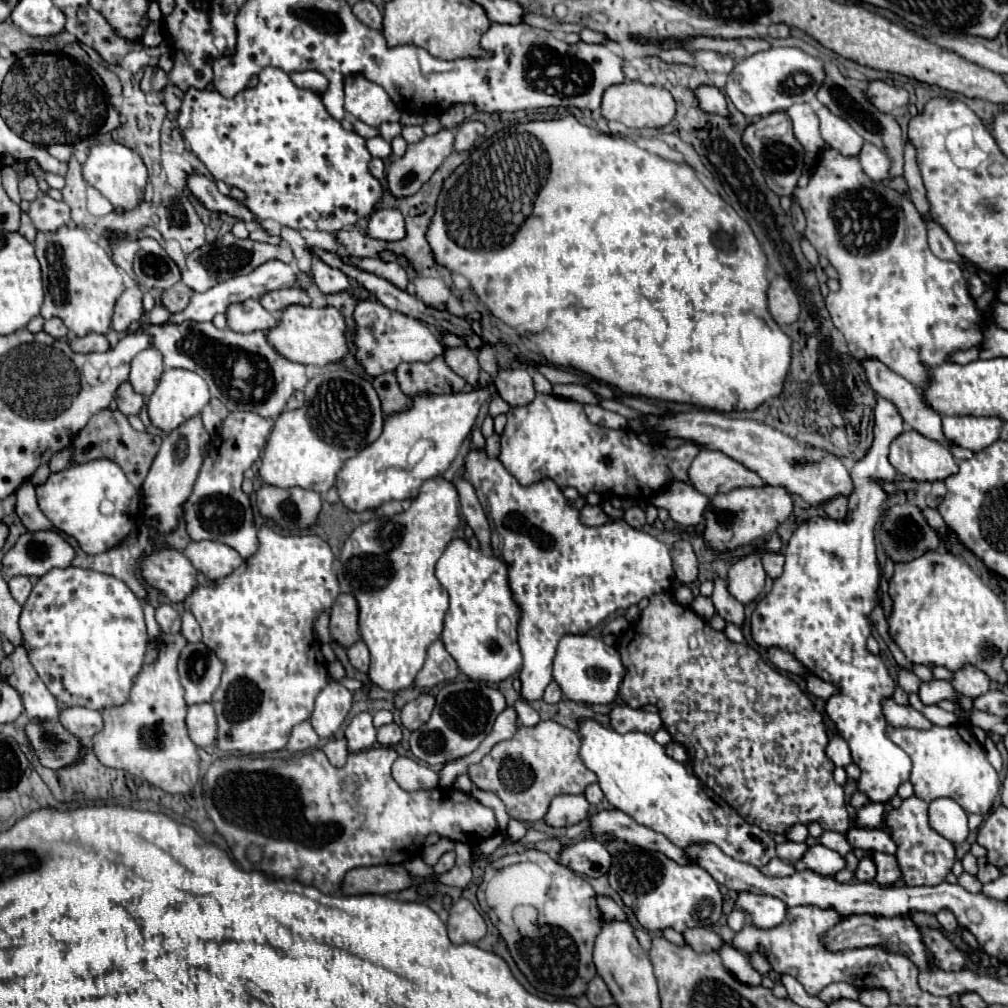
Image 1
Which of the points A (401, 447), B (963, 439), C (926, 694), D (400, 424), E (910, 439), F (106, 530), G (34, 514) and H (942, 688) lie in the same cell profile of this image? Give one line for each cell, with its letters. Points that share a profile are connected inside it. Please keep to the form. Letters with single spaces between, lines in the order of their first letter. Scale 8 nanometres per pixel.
A D
B
C H
E
F
G

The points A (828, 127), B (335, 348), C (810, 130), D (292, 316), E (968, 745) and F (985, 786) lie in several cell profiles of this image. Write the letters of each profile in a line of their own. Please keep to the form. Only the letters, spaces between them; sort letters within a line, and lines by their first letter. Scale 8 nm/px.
A
B D
C
E F

